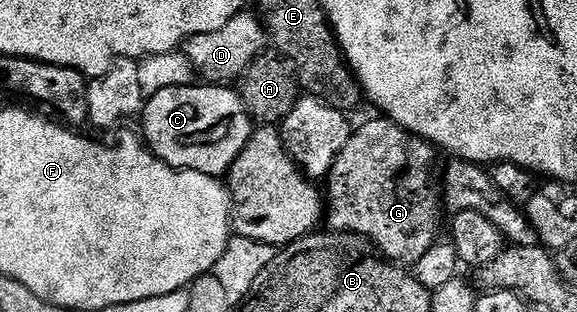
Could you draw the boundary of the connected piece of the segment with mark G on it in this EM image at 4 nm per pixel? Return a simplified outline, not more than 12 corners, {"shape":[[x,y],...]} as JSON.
{"shape":[[386,118],[337,154],[325,224],[414,266],[440,239],[436,149]]}

